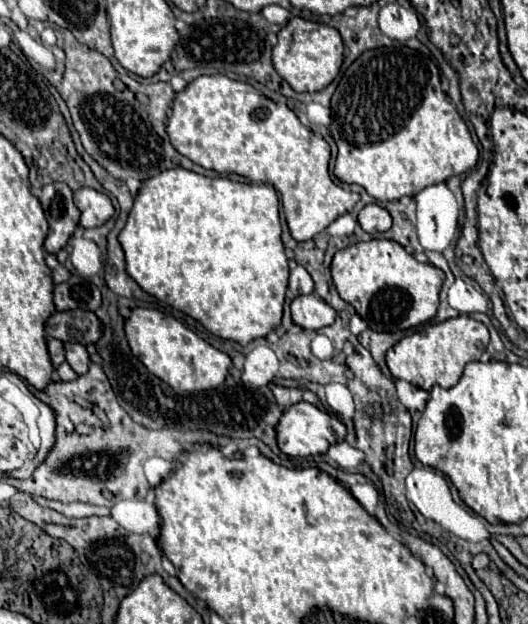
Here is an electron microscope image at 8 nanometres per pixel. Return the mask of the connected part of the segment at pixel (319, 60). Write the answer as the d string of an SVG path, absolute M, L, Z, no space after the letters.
M301 17L289 19L289 23L277 33L277 45L273 47L275 71L297 91L315 93L325 89L339 73L343 63L343 41L337 29L305 21Z

